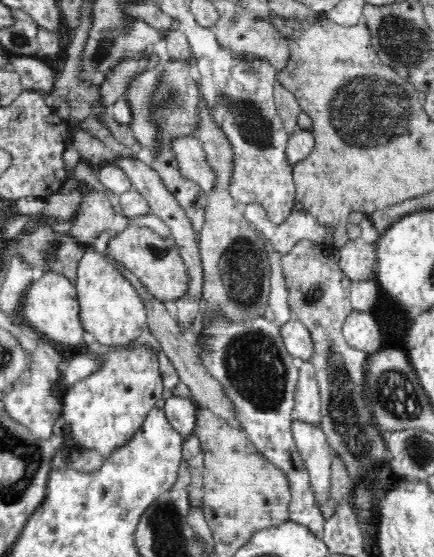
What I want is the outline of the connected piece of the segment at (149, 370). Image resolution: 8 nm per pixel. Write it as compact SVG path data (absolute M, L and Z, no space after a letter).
M134 346L104 355L92 354L100 359L102 368L75 382L64 393L62 417L72 440L82 447L96 449L104 456L114 447L131 439L148 414L156 409L156 402L164 390L158 355L144 346Z

